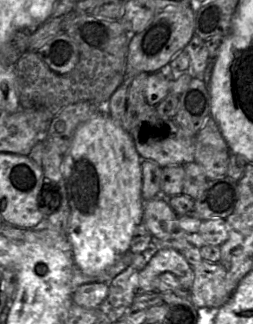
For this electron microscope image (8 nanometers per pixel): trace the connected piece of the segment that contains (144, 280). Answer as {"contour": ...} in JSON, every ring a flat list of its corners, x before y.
{"contour":[[161,249,151,251,148,263,139,273,136,294,155,292,155,279,164,272,174,274,183,289,191,290,194,280,193,267,181,252,175,249]]}

